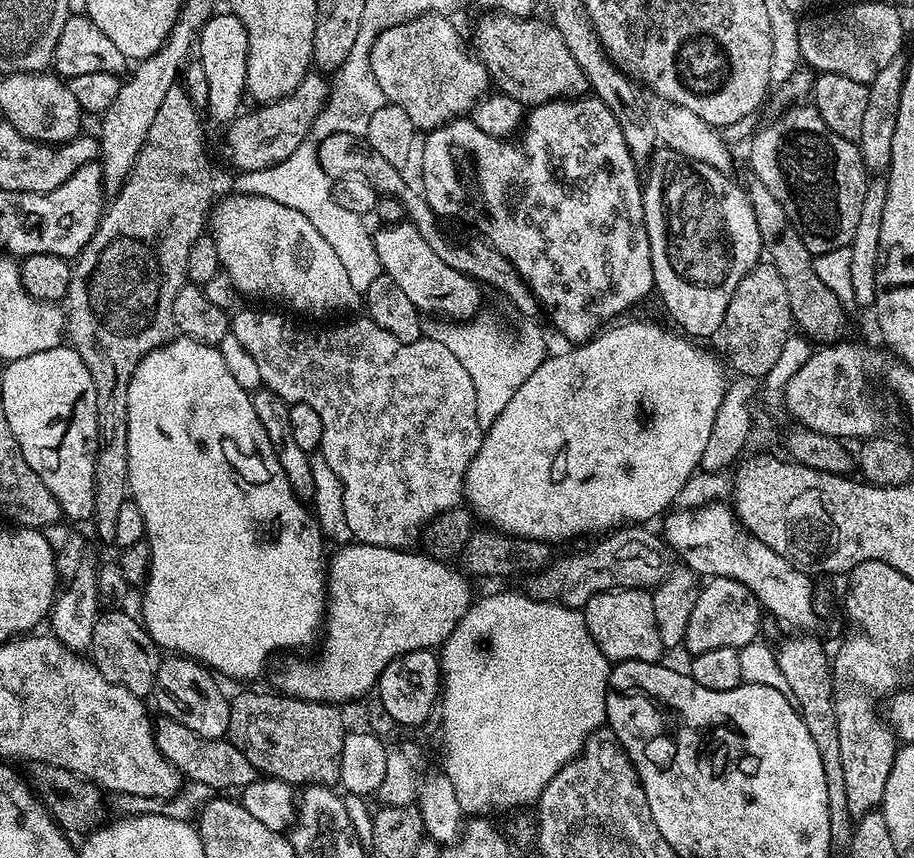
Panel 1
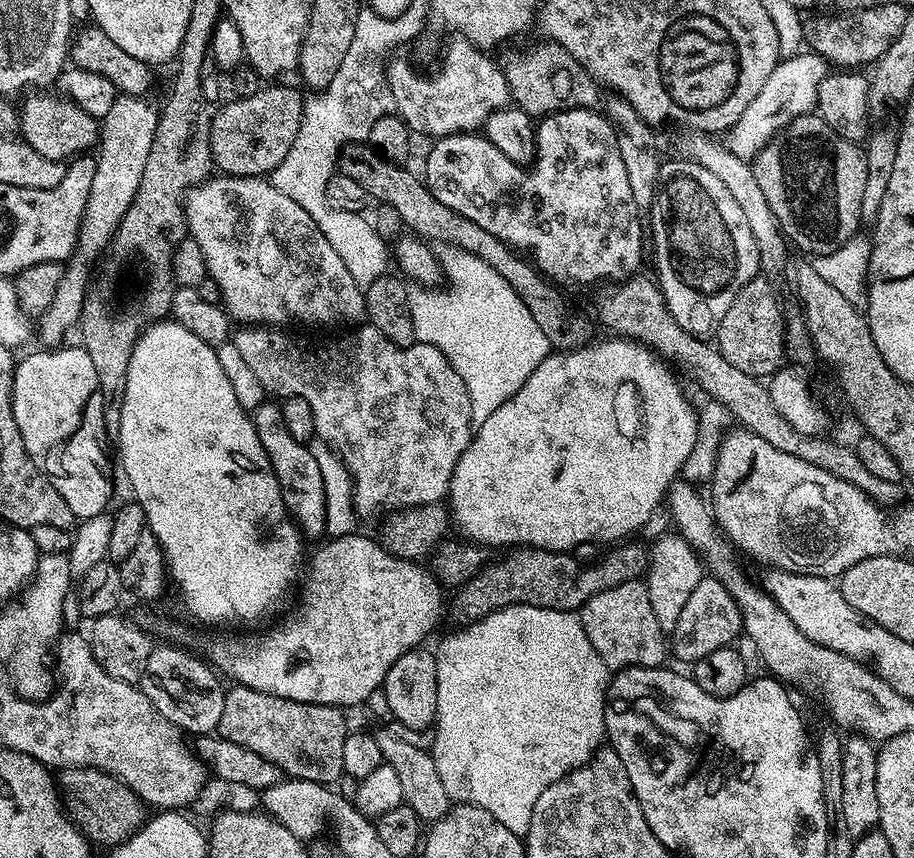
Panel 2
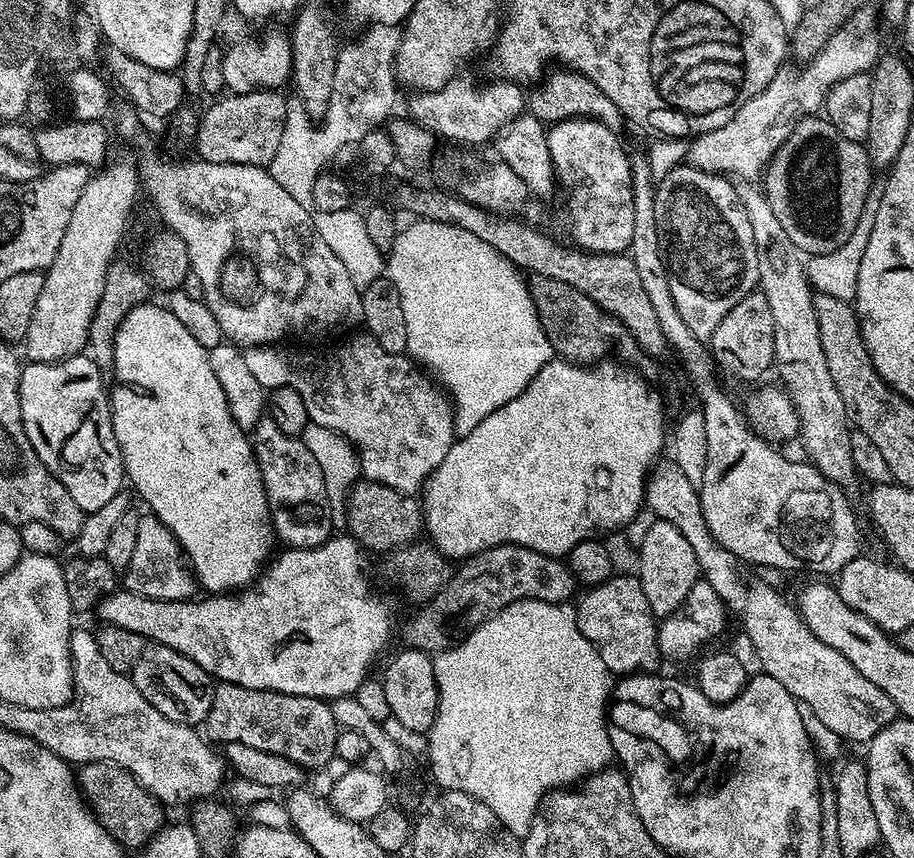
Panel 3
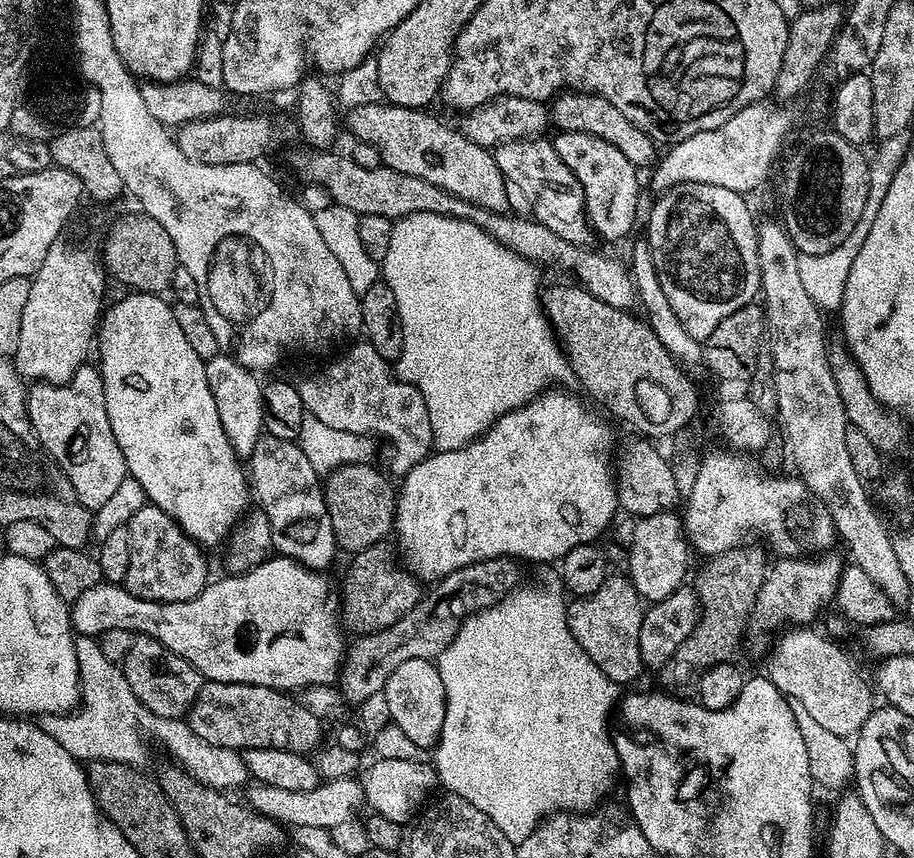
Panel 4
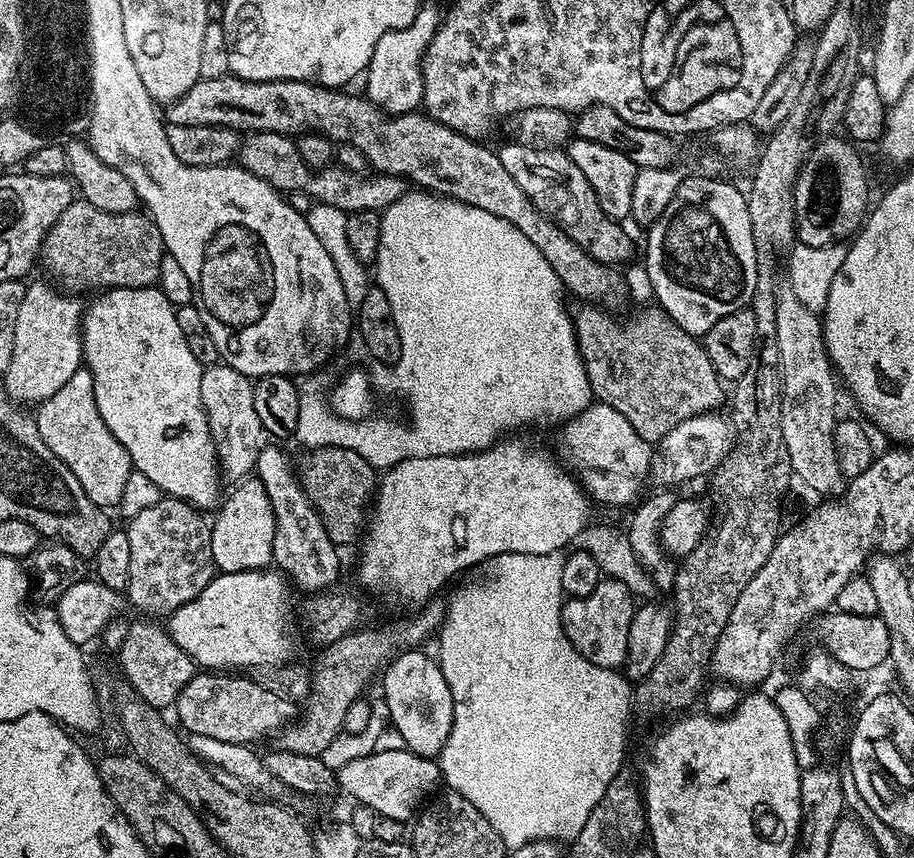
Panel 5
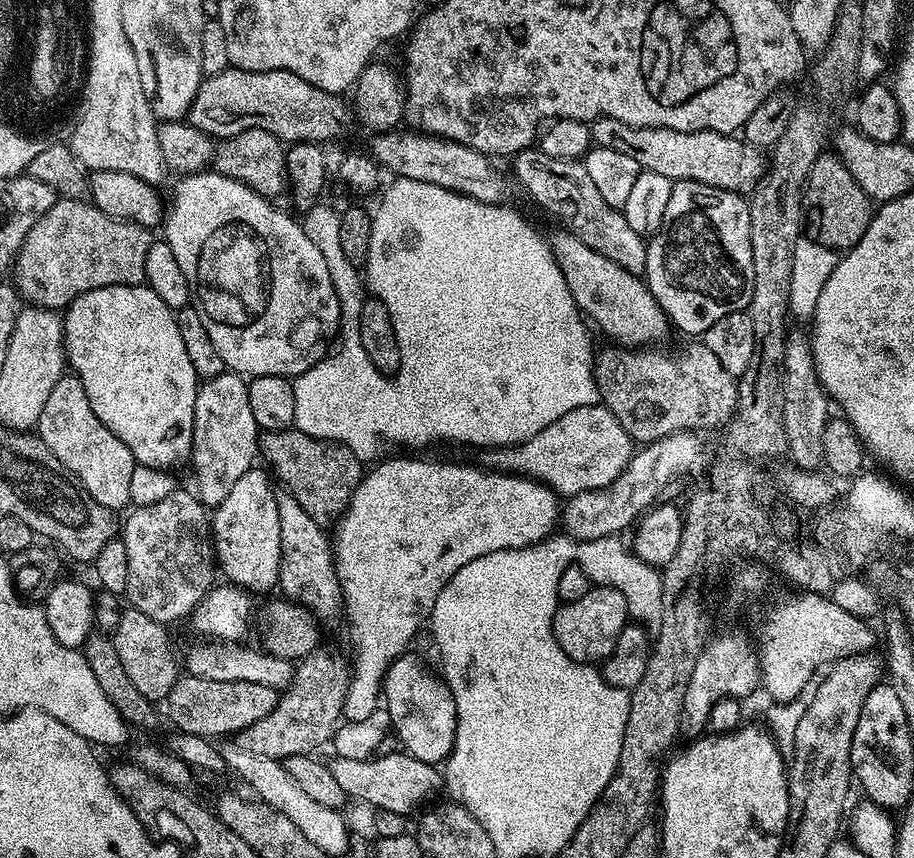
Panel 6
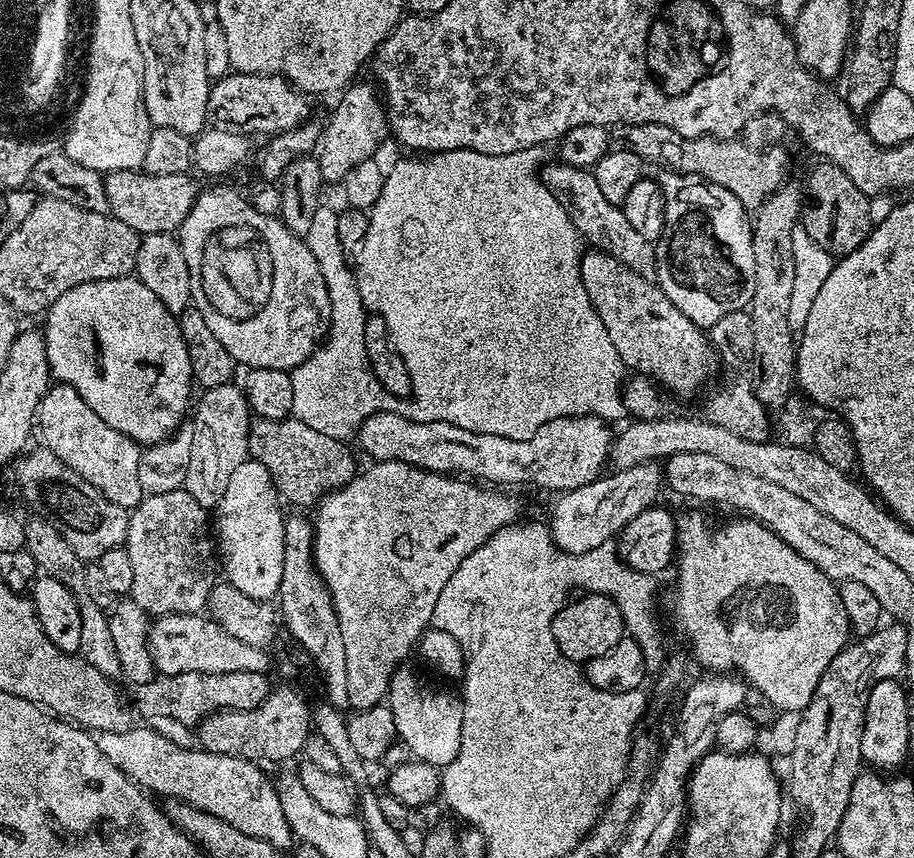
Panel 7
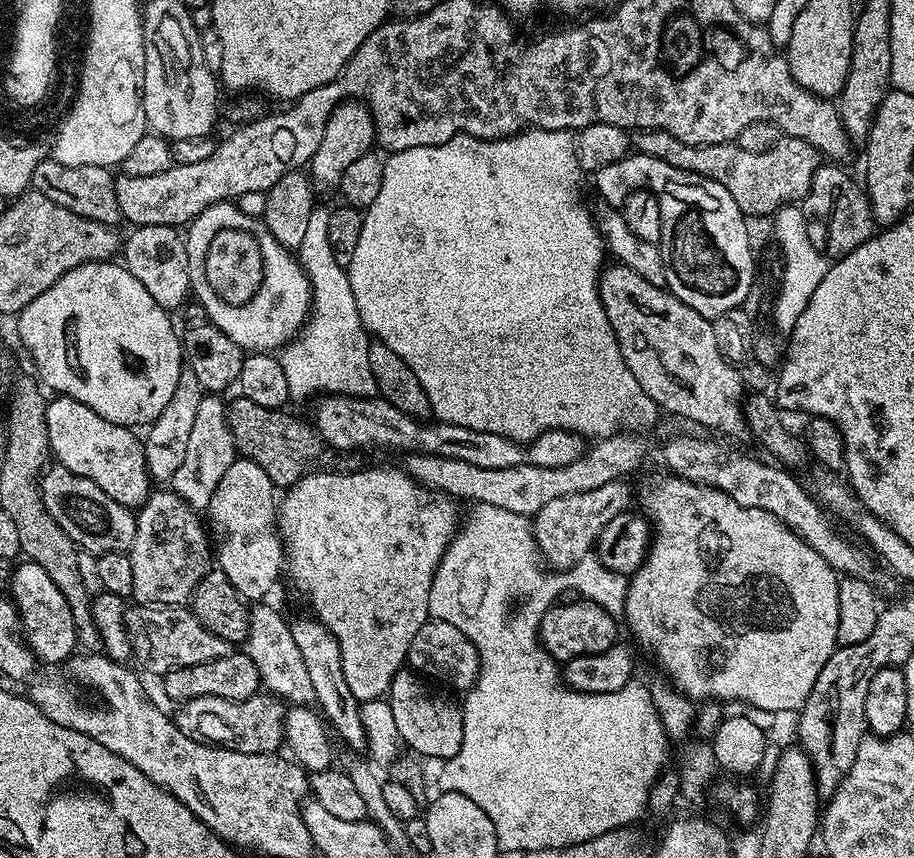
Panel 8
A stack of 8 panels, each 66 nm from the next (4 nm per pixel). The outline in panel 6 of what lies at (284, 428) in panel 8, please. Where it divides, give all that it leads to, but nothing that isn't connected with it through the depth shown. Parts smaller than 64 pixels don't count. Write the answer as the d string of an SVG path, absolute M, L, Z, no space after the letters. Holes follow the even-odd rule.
M293 426L285 432L264 432L258 440L258 452L271 475L285 484L287 495L293 496L319 522L335 521L348 507L356 487L366 471L365 465L345 444L321 440Z

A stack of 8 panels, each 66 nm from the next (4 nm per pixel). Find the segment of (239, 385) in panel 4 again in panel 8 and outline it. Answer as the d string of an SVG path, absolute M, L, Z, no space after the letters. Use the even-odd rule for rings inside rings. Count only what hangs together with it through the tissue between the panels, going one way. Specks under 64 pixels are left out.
M216 394L205 395L203 402L198 406L194 426L190 429L186 459L182 461L182 466L178 466L178 470L174 470L174 478L170 481L171 491L179 495L189 507L195 510L206 510L210 506L218 482L237 458L236 443L230 434L225 401Z

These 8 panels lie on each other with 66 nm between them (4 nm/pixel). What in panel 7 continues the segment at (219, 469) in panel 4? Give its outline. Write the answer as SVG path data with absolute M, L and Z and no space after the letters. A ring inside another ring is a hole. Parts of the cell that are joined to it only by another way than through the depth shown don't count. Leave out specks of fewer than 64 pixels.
M135 275L75 284L73 288L66 290L53 304L49 305L47 311L43 313L42 319L44 319L42 331L51 379L74 389L84 399L86 406L90 406L90 410L94 410L94 414L98 414L98 418L102 418L102 422L106 422L106 426L126 434L141 446L159 444L160 441L167 440L171 433L181 427L180 415L184 412L188 395L191 394L192 388L194 389L192 371L190 370L190 354L186 354L186 342L182 338L179 319L173 313L168 312L166 306L155 296L153 291L148 290Z

